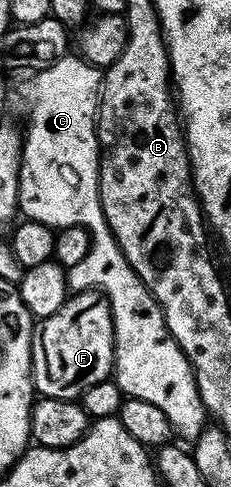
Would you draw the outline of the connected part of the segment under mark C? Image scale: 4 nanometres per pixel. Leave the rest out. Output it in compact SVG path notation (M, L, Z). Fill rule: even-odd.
M68 55L57 59L57 63L53 63L48 69L40 69L34 74L35 77L27 85L27 105L31 108L31 122L25 125L25 136L23 138L23 162L21 163L21 175L19 176L19 208L22 216L28 221L36 221L37 223L45 223L53 230L64 229L65 227L77 227L78 225L86 229L91 235L91 246L85 255L85 259L81 259L75 266L66 270L67 287L71 291L80 290L98 290L107 297L108 303L111 305L112 325L115 328L115 363L113 380L119 385L119 389L127 397L136 397L137 399L145 399L145 403L153 403L153 407L161 407L161 411L165 411L165 419L169 419L172 430L176 434L179 433L188 439L194 439L201 435L201 431L205 427L205 410L201 403L201 395L197 391L197 383L195 376L191 370L191 364L186 355L181 351L181 347L173 339L173 335L169 331L169 327L163 318L163 309L155 302L155 297L145 287L145 283L133 271L133 267L129 267L129 263L125 259L125 255L121 251L121 247L115 241L111 229L107 225L107 220L103 214L101 207L101 199L99 198L99 134L95 131L95 119L99 107L99 87L101 84L101 73L96 66L84 61L78 55Z

